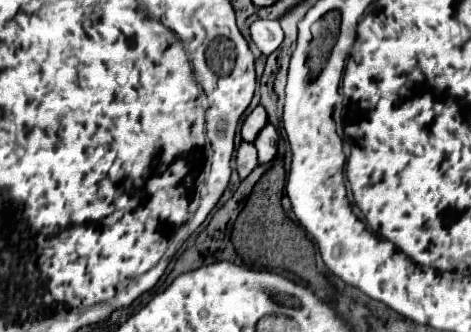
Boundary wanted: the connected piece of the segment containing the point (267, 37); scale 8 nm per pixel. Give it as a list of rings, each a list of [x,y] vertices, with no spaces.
[[[256,20],[250,26],[250,34],[254,44],[262,50],[262,54],[272,54],[284,40],[284,32],[278,20]]]

